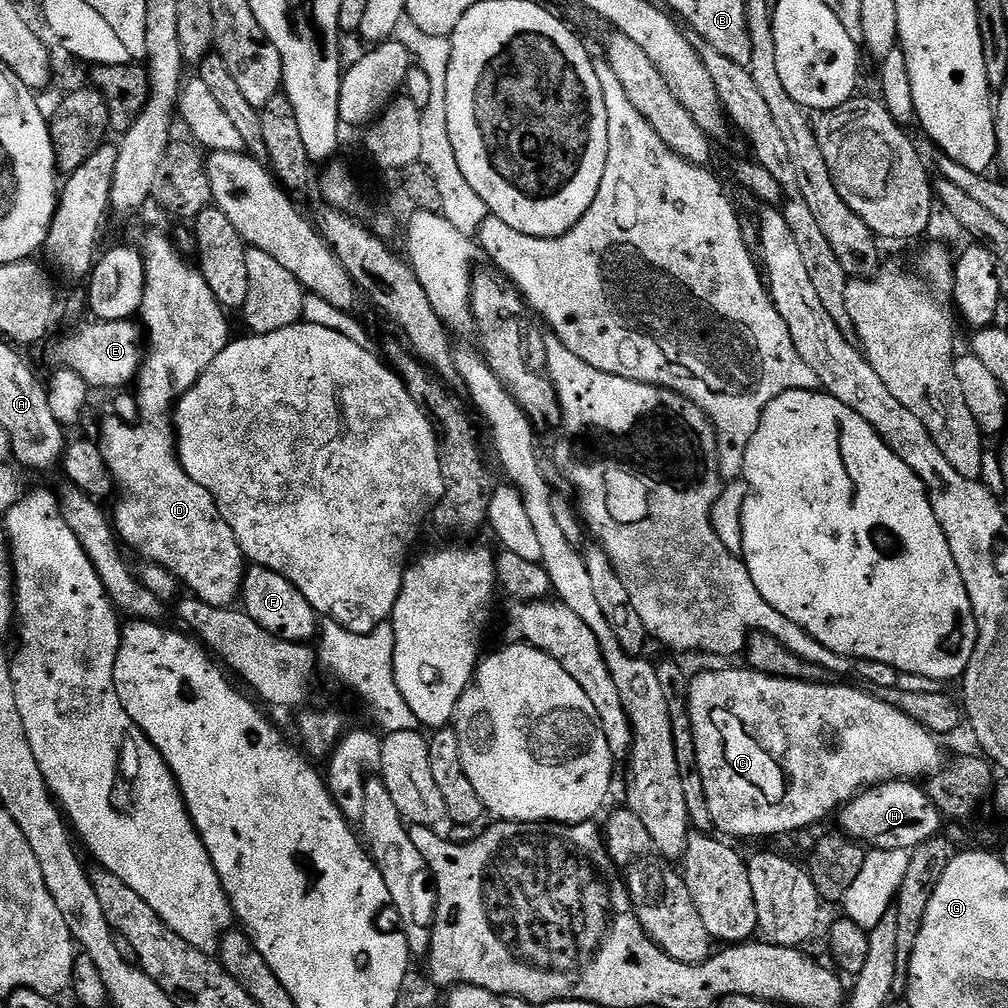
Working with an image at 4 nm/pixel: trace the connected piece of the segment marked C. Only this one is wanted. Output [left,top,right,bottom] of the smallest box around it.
[687,667,946,837]

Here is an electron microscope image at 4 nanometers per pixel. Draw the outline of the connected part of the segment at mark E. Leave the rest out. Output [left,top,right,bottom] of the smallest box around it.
[56,319,142,390]

